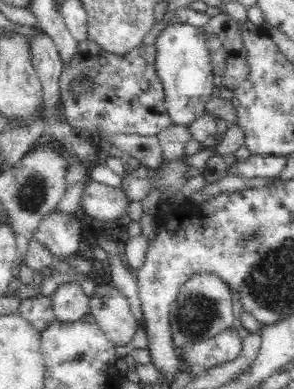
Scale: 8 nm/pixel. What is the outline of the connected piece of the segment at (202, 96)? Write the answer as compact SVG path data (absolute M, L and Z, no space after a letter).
M170 19L157 35L154 46L154 68L163 85L165 104L172 124L188 126L198 117L209 113L206 104L214 93L218 93L205 35L200 27Z

